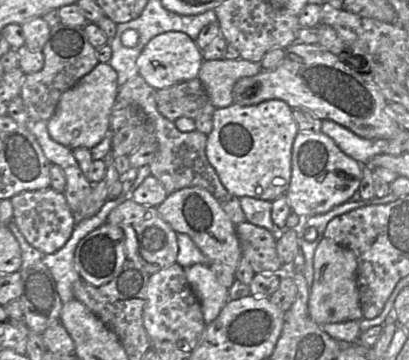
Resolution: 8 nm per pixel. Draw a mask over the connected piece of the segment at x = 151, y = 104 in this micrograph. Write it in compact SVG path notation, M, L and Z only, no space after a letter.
M139 74L119 86L117 99L126 102L127 124L137 129L143 142L155 142L158 151L149 164L151 175L161 182L168 194L187 187L201 187L207 190L219 203L235 225L246 221L240 200L232 195L221 183L215 169L206 156L207 135L194 130L179 131L174 122L165 118L157 109L156 89L151 87Z

